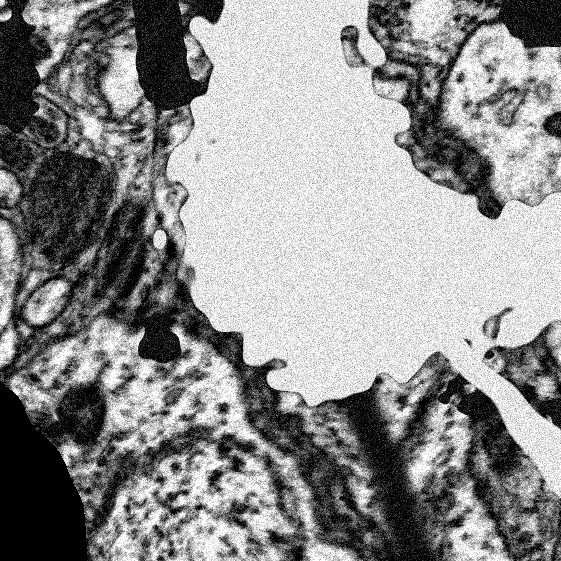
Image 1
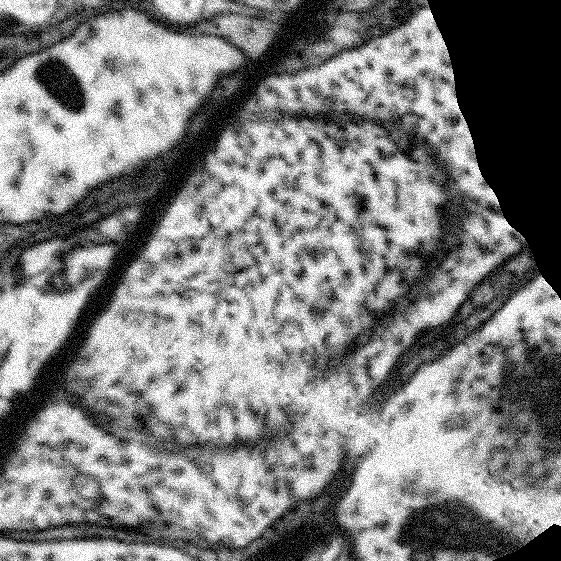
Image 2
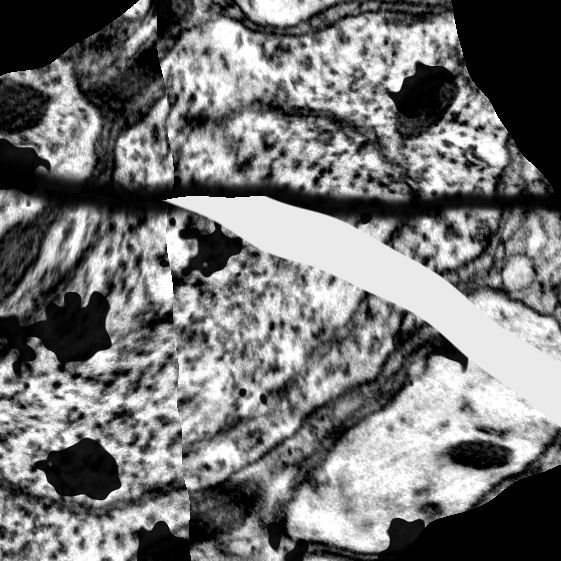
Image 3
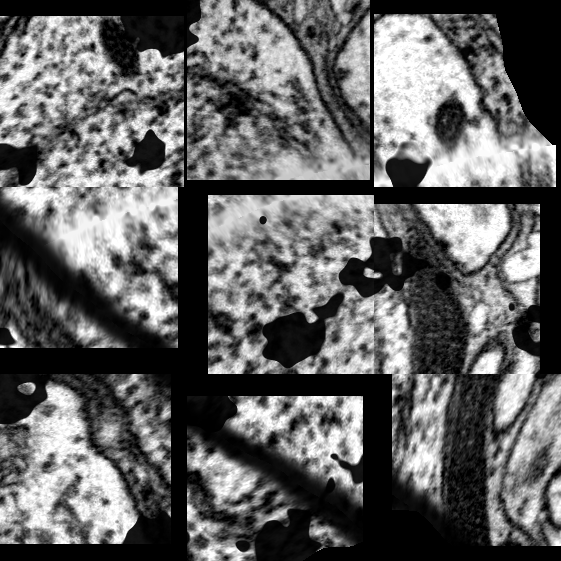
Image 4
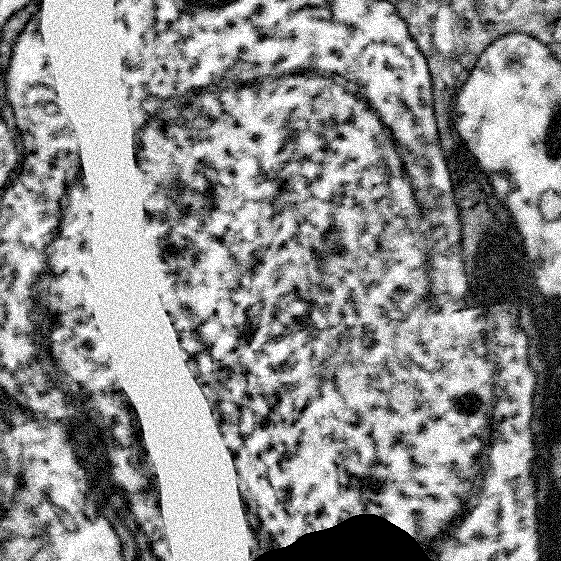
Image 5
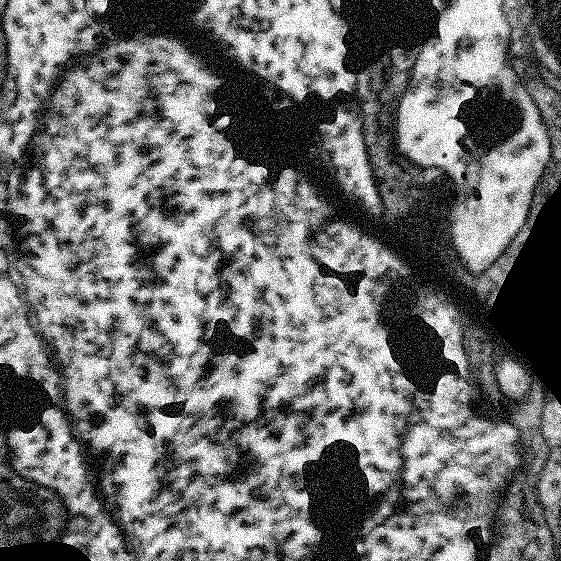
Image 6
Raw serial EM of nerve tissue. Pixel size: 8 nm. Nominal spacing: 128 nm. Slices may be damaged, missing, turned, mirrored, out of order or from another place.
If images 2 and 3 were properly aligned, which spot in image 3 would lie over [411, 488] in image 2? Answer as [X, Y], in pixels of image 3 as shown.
[61, 137]

